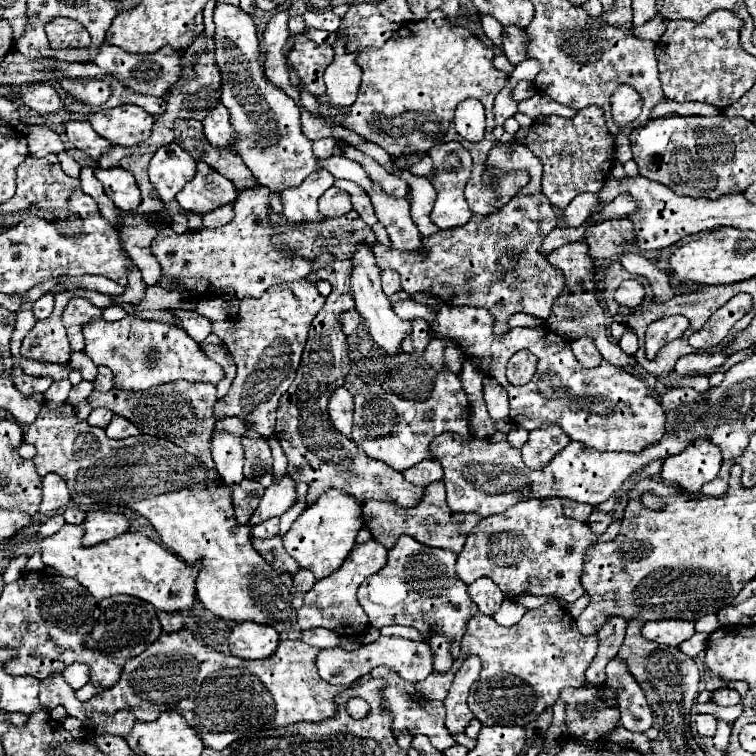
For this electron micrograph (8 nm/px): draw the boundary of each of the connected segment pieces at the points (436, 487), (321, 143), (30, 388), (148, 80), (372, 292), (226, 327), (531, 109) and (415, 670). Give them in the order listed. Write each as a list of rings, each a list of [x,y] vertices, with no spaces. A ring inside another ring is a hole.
[[[442,482],[430,484],[426,488],[424,500],[416,508],[404,510],[404,508],[396,508],[390,502],[368,500],[368,502],[364,502],[362,510],[364,510],[364,528],[368,528],[372,532],[372,538],[376,542],[384,544],[388,550],[396,544],[396,538],[400,538],[400,534],[408,534],[424,546],[446,548],[446,550],[452,550],[458,554],[462,550],[470,530],[482,520],[478,514],[454,514],[446,504],[446,492],[444,492]]]
[[[332,137],[313,141],[313,152],[316,158],[327,158],[333,155],[336,141]]]
[[[14,360],[13,372],[12,372],[13,381],[16,382],[16,388],[24,394],[24,396],[32,396],[32,394],[44,394],[50,384],[54,382],[50,376],[46,377],[34,377],[26,376],[20,364]]]
[[[102,44],[98,56],[94,58],[94,64],[98,64],[102,70],[118,78],[124,86],[132,88],[140,94],[152,94],[152,96],[164,96],[168,94],[170,86],[182,76],[182,50],[176,50],[172,46],[164,46],[154,54],[128,54],[124,50],[118,50],[116,46]]]
[[[360,244],[358,250],[352,256],[352,262],[354,262],[354,270],[352,270],[352,296],[356,300],[356,310],[360,312],[360,316],[364,318],[364,322],[368,326],[370,338],[386,354],[390,354],[390,356],[400,354],[402,352],[402,348],[400,348],[402,340],[408,336],[408,330],[412,330],[412,322],[410,320],[400,320],[394,314],[388,296],[380,288],[380,268],[376,266],[376,258],[374,258],[372,250],[368,246]]]
[[[296,280],[292,288],[280,284],[266,290],[262,298],[240,300],[240,310],[230,322],[212,322],[212,332],[228,346],[238,368],[228,394],[214,406],[216,420],[236,416],[264,438],[274,434],[278,400],[296,376],[308,328],[324,302],[326,298],[318,294],[314,282]]]
[[[536,92],[530,100],[524,100],[518,104],[518,112],[524,112],[528,114],[532,120],[540,118],[540,116],[550,116],[550,114],[556,114],[556,116],[564,116],[564,118],[574,118],[578,114],[578,110],[574,108],[568,108],[564,104],[558,104],[554,102],[552,98],[548,98],[546,94],[540,94]]]
[[[380,636],[376,642],[360,646],[354,652],[346,652],[336,646],[336,648],[322,650],[316,658],[320,678],[326,680],[328,684],[336,684],[336,686],[348,686],[354,680],[370,674],[370,670],[380,664],[392,668],[408,682],[420,682],[420,680],[428,678],[428,674],[432,672],[432,650],[426,642],[414,642],[414,640],[406,640],[406,638],[394,638],[394,636]]]

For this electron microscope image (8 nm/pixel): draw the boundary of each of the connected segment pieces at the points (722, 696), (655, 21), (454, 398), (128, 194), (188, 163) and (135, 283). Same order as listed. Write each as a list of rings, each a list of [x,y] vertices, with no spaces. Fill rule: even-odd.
[[[716,688],[712,692],[712,700],[720,706],[730,706],[730,704],[738,704],[740,702],[740,694],[736,690],[730,690],[730,688]]]
[[[656,16],[656,18],[652,18],[652,20],[648,20],[646,24],[642,24],[642,26],[638,26],[638,28],[632,28],[632,32],[638,36],[638,38],[642,38],[642,40],[652,40],[652,42],[658,42],[660,40],[660,36],[664,34],[664,18],[662,16]]]
[[[440,372],[434,390],[428,400],[416,402],[396,394],[356,394],[354,396],[354,430],[352,438],[358,446],[376,460],[386,462],[390,468],[402,472],[428,458],[428,446],[432,438],[442,432],[468,434],[470,408],[466,392],[460,386],[460,378],[454,372]]]
[[[96,168],[96,178],[102,182],[106,196],[122,212],[136,212],[140,206],[140,188],[128,170]]]
[[[168,144],[156,150],[150,160],[150,182],[158,190],[162,202],[172,202],[176,194],[188,184],[196,174],[196,162],[178,144]]]
[[[134,266],[132,270],[128,270],[128,286],[122,294],[122,300],[124,302],[130,302],[130,304],[140,304],[144,300],[144,294],[146,294],[146,284],[142,280],[142,272]]]

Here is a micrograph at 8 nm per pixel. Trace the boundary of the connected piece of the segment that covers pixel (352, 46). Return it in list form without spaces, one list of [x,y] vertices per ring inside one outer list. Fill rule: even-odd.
[[[350,4],[350,10],[348,10],[348,14],[342,18],[342,24],[340,24],[338,34],[348,34],[346,48],[353,52],[358,48],[382,47],[396,30],[398,30],[398,24],[386,20],[386,18],[380,14],[380,10],[378,10],[376,4]]]

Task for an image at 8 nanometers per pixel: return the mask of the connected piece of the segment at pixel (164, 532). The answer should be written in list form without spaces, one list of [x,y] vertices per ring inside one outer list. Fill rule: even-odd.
[[[50,402],[42,404],[38,418],[28,426],[24,434],[24,442],[36,446],[38,450],[34,458],[36,472],[40,476],[50,472],[62,476],[76,504],[112,504],[132,508],[152,522],[162,542],[174,554],[178,554],[190,566],[202,562],[202,570],[196,578],[196,596],[212,614],[234,622],[252,620],[258,624],[268,624],[278,632],[296,624],[296,610],[292,608],[290,592],[282,584],[280,574],[254,550],[252,530],[240,526],[234,518],[232,492],[224,486],[218,472],[206,470],[198,458],[180,446],[156,436],[140,434],[124,440],[112,440],[102,428],[92,428],[86,420],[76,418],[76,412],[70,404],[58,404],[50,408]],[[188,490],[200,490],[204,496],[188,496]]]

